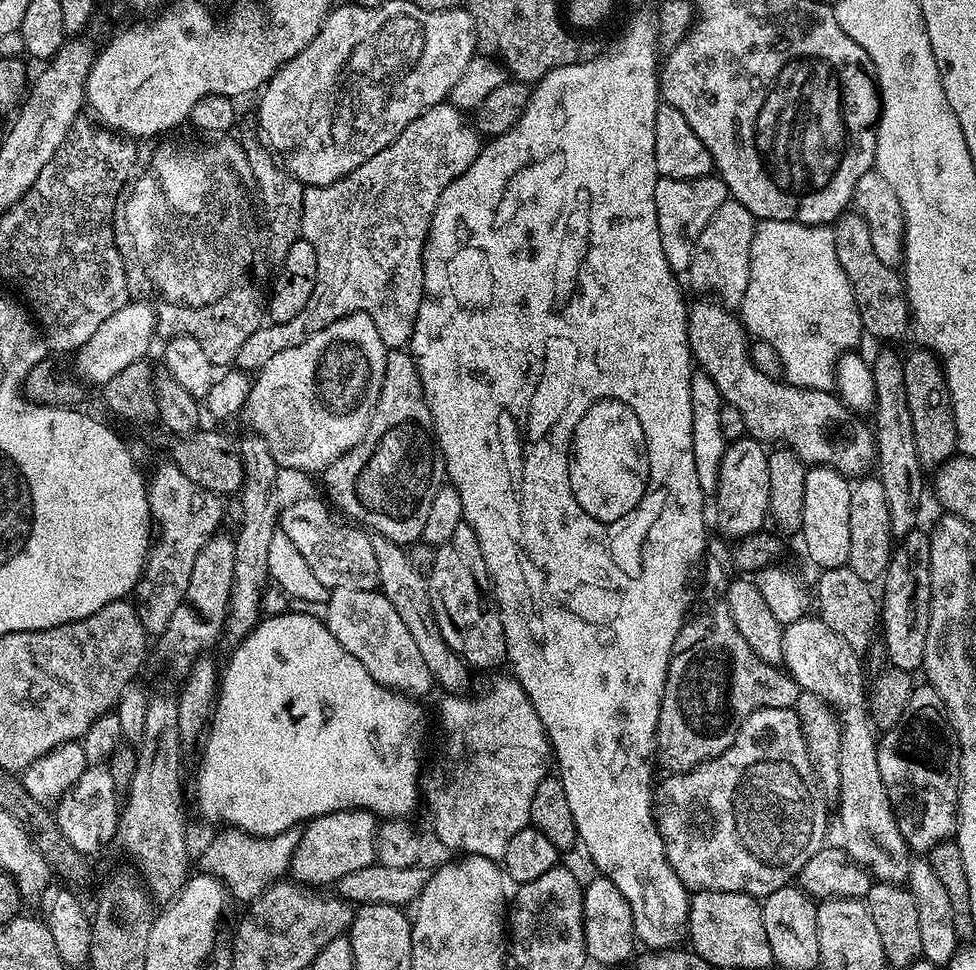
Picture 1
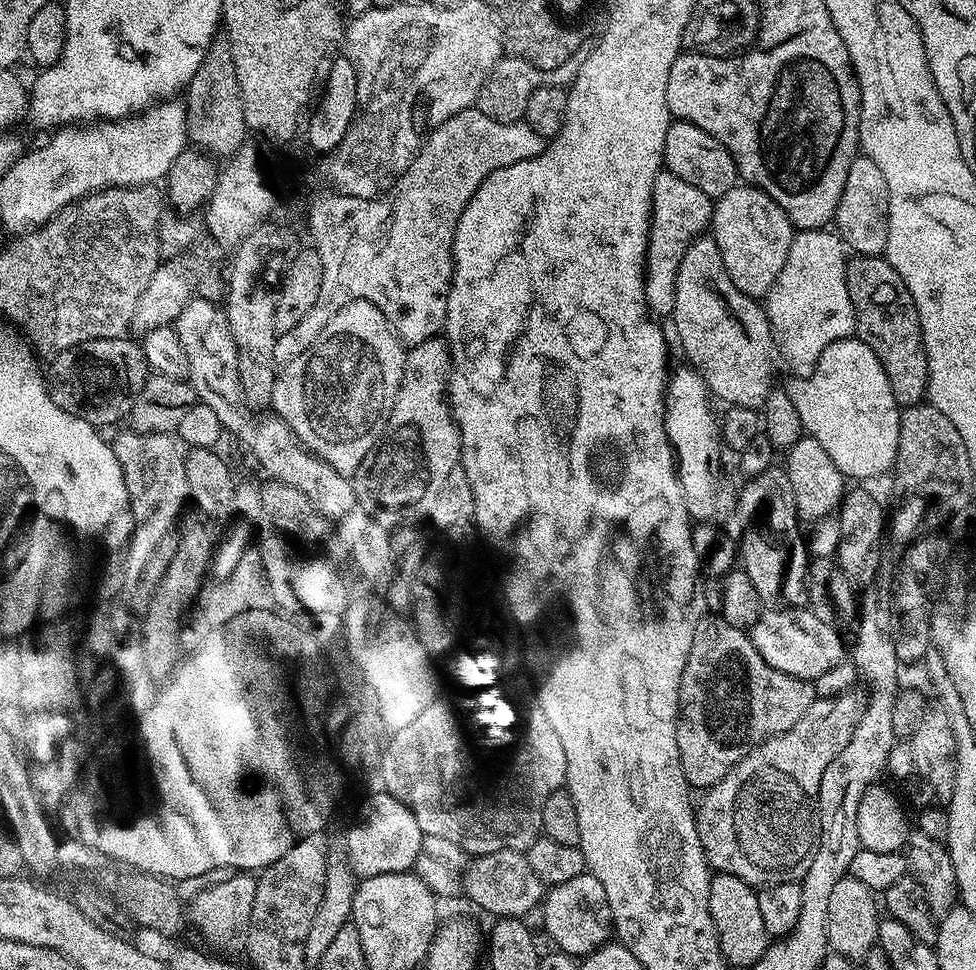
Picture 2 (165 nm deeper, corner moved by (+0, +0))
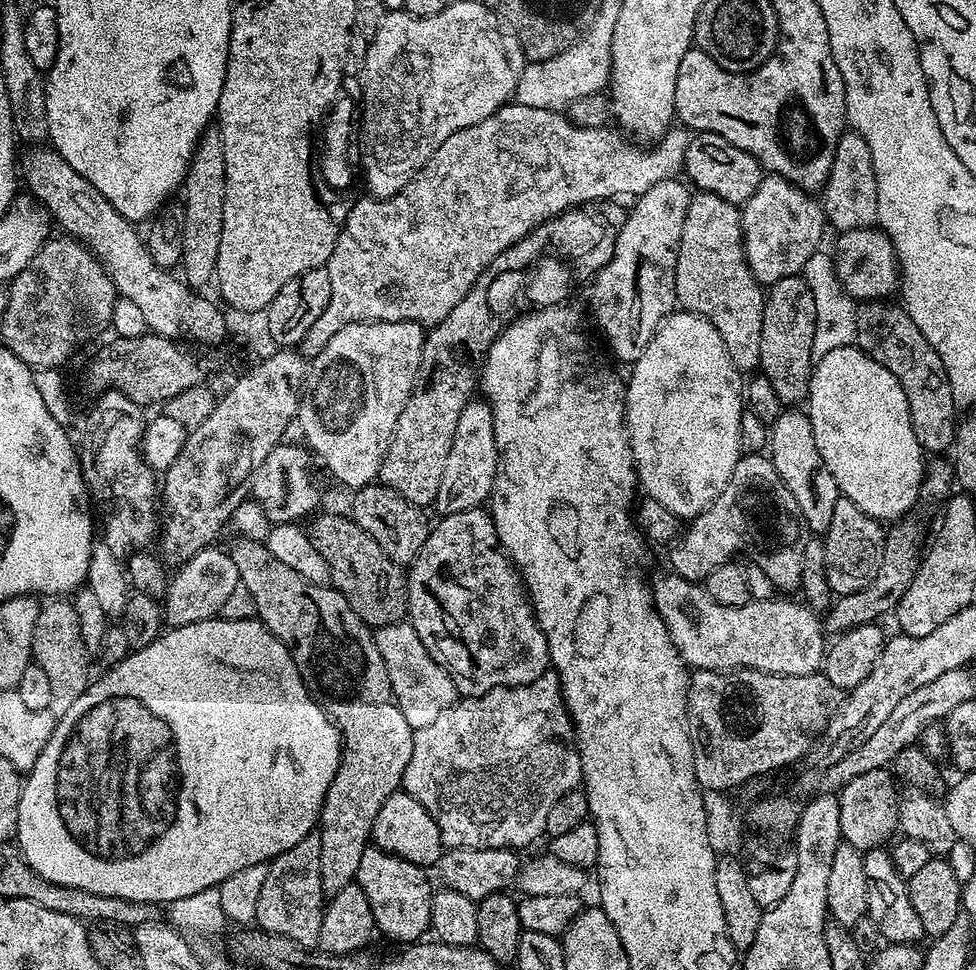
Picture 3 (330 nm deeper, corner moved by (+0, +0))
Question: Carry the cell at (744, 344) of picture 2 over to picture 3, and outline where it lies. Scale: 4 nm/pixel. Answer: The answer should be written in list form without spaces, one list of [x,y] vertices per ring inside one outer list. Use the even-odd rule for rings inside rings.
[[[697,191],[686,210],[686,222],[682,222],[682,242],[678,246],[678,266],[674,274],[676,303],[685,312],[693,312],[706,318],[722,334],[726,354],[742,374],[755,373],[760,366],[762,350],[762,318],[764,317],[765,289],[754,278],[744,253],[744,235],[740,221],[740,208],[718,198],[718,194]]]

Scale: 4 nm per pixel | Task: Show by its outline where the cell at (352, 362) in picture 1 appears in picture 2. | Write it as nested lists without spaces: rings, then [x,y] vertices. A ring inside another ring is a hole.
[[[365,300],[350,302],[322,326],[322,334],[318,334],[310,350],[298,354],[298,358],[279,369],[271,411],[284,419],[312,455],[334,466],[338,474],[351,478],[356,475],[358,466],[362,466],[362,458],[376,447],[390,418],[402,382],[405,351],[405,345],[400,343],[378,306]]]

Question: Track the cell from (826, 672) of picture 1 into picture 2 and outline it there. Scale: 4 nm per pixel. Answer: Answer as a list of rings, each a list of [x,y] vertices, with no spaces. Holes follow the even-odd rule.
[[[776,606],[771,610],[761,611],[750,629],[750,635],[752,645],[756,647],[758,654],[762,654],[762,658],[766,658],[766,662],[770,662],[770,666],[774,666],[774,670],[782,670],[782,674],[790,674],[794,678],[803,680],[814,682],[819,676],[826,674],[826,670],[830,670],[830,666],[838,666],[838,662],[845,659],[846,656],[845,641],[844,644],[840,641],[841,633],[816,618],[813,612],[804,606],[799,608]]]

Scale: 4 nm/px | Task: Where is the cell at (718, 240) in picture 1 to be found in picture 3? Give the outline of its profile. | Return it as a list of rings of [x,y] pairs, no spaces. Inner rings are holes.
[[[765,175],[764,181],[740,208],[746,262],[762,286],[771,286],[782,278],[799,276],[806,262],[821,247],[826,221],[821,201],[803,192],[786,178]]]

